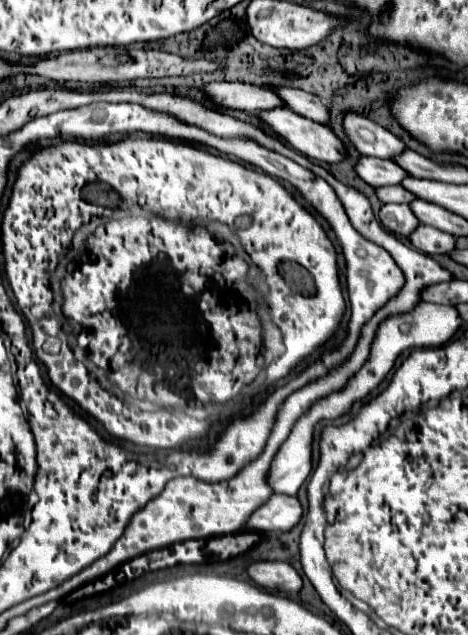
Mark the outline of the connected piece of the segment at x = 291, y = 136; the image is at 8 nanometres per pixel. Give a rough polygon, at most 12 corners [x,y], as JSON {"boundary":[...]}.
{"boundary":[[288,108],[260,112],[300,154],[328,164],[348,158],[324,124]]}

